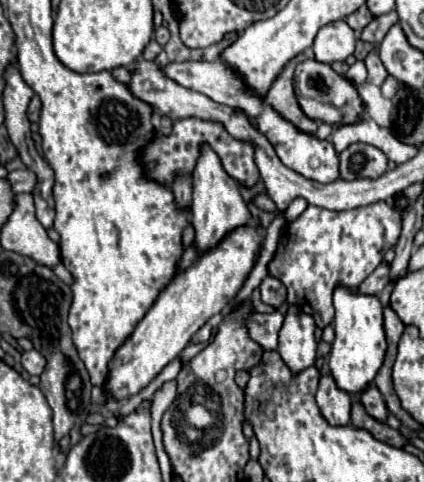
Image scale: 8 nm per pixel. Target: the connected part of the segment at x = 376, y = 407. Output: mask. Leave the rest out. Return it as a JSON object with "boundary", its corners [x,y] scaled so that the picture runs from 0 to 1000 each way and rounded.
{"boundary":[[[882,795],[868,799],[868,807],[858,807],[858,815],[849,815],[849,836],[858,840],[858,849],[863,849],[868,861],[887,865],[892,873],[910,869],[915,849],[910,849],[910,836],[901,828],[901,815],[887,807]]]}

